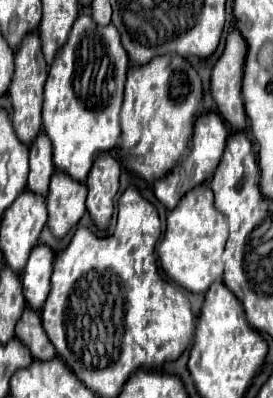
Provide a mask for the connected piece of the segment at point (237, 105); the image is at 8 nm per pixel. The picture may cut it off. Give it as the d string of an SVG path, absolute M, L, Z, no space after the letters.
M233 28L227 36L225 52L217 60L211 76L211 94L217 102L219 116L233 128L245 130L247 116L241 98L241 82L243 82L243 56L247 54L247 44Z

